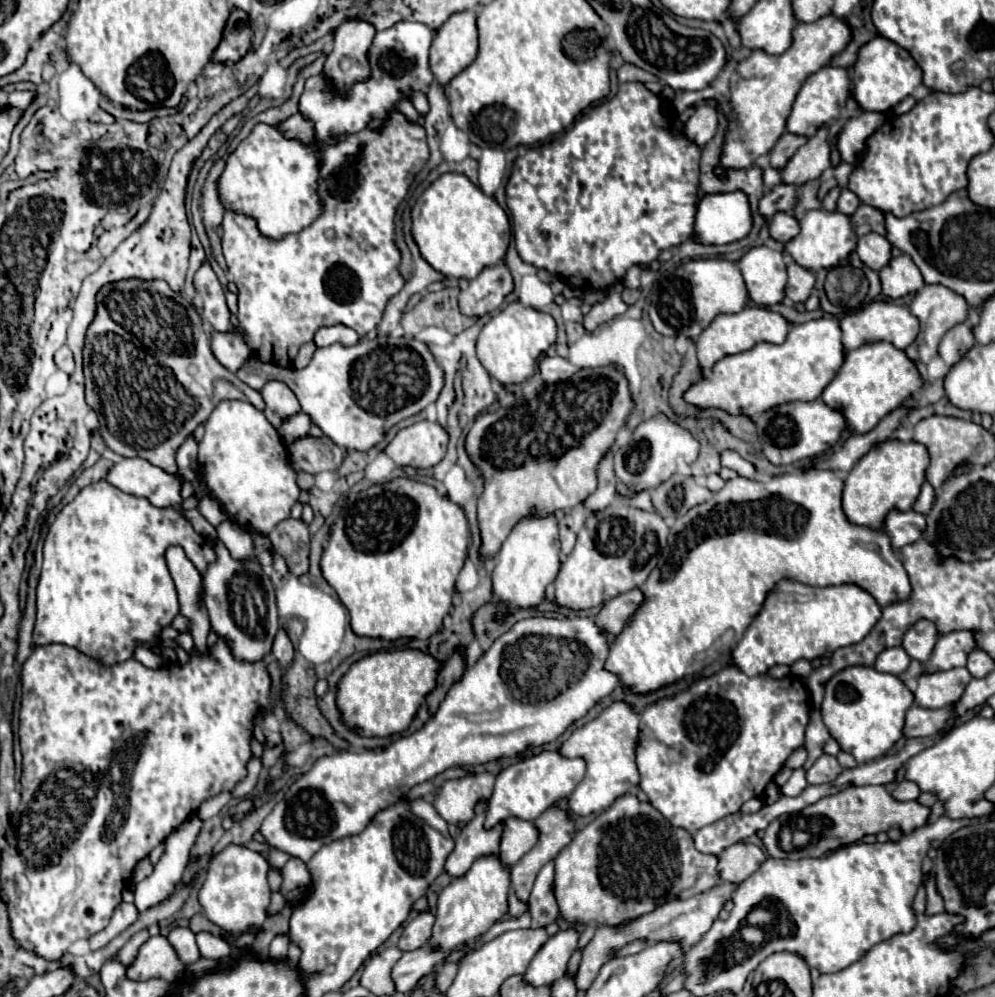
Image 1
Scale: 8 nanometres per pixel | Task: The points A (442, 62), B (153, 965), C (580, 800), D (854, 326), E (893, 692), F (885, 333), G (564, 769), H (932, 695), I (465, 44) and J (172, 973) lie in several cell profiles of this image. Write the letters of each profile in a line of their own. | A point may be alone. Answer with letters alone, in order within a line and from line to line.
A I
B J
C
D F
E
G
H

